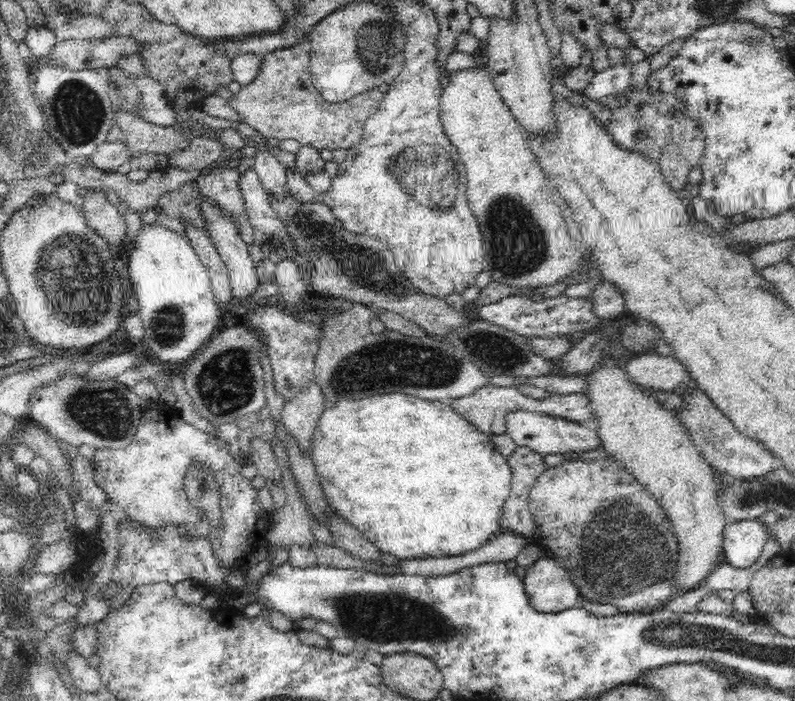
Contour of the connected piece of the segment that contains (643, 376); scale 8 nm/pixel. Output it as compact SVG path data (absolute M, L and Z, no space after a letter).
M642 354L631 359L625 368L628 377L640 386L660 392L680 394L691 377L673 354Z

